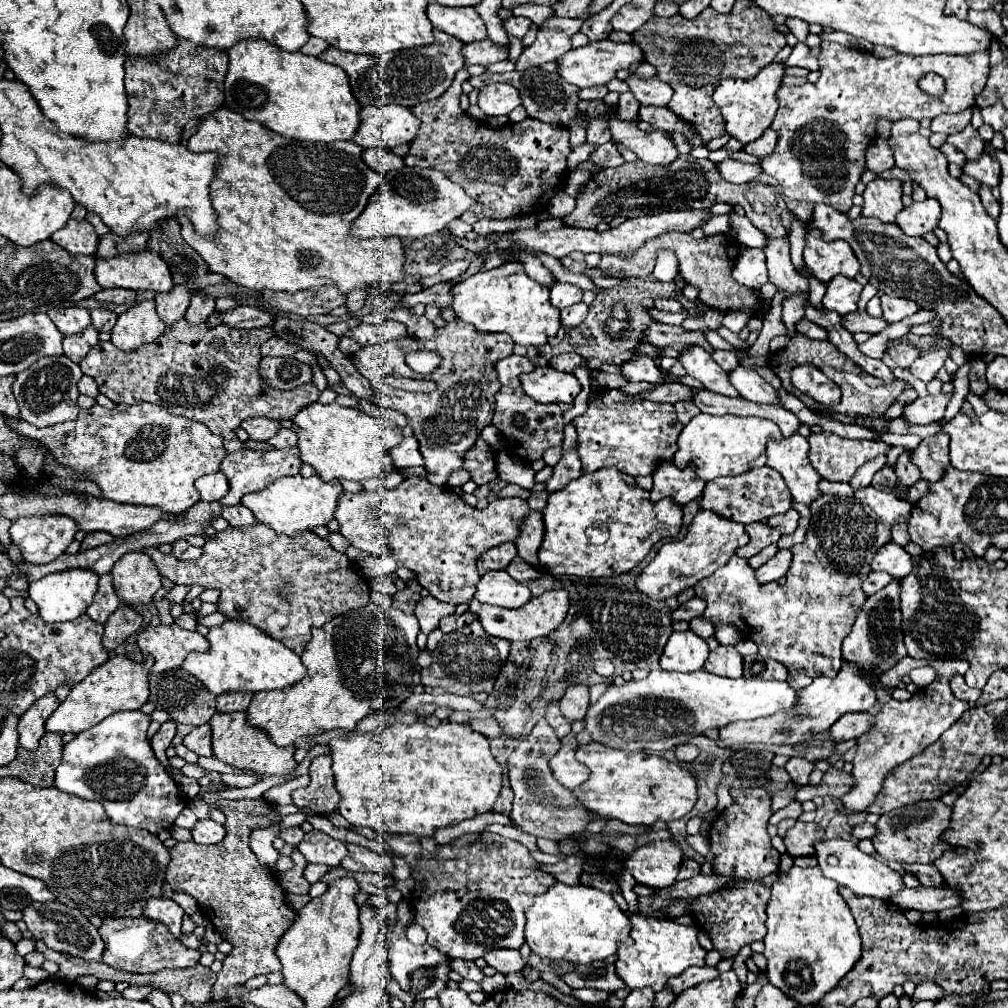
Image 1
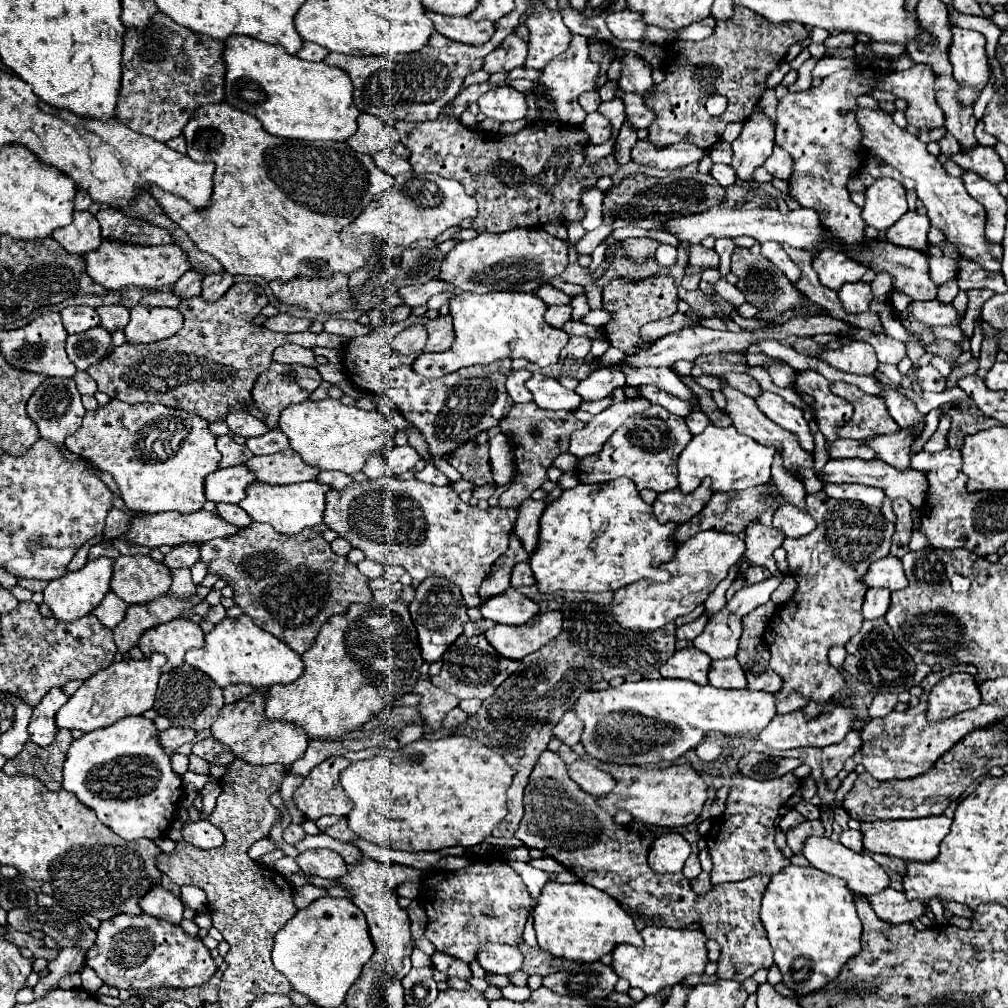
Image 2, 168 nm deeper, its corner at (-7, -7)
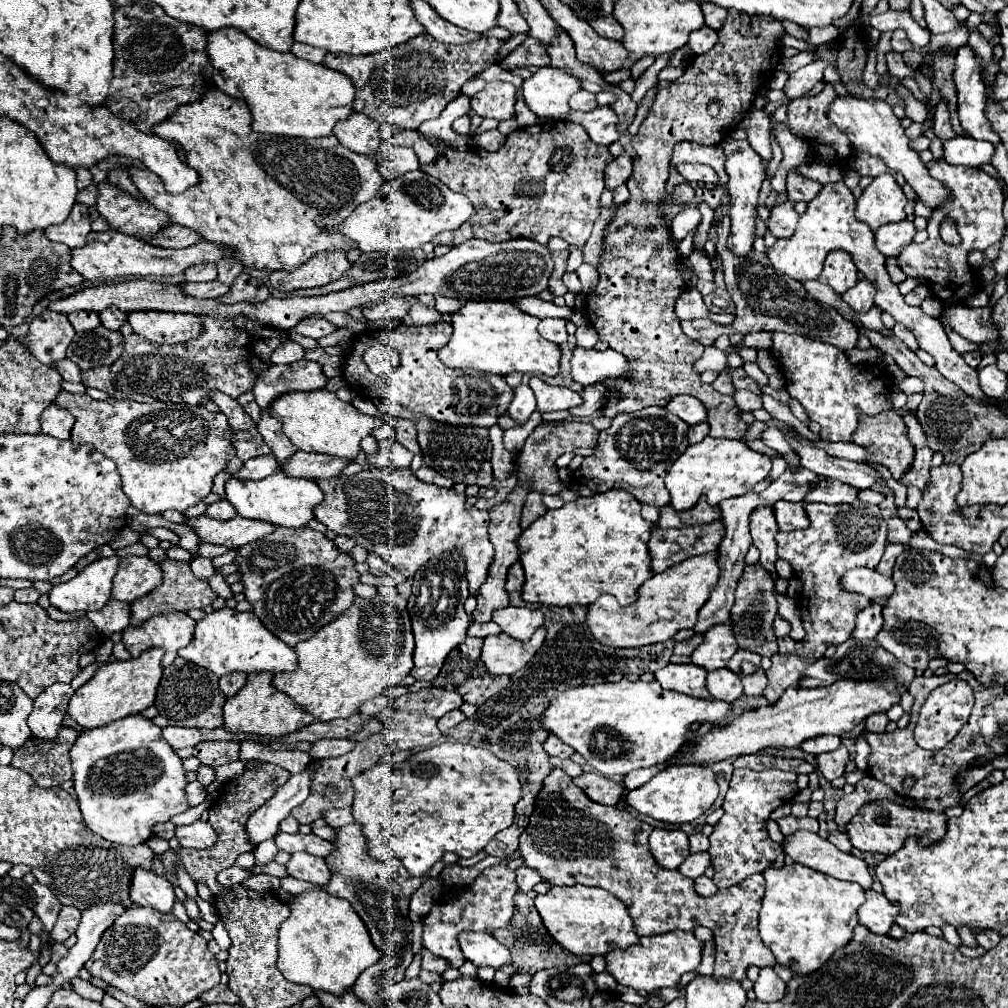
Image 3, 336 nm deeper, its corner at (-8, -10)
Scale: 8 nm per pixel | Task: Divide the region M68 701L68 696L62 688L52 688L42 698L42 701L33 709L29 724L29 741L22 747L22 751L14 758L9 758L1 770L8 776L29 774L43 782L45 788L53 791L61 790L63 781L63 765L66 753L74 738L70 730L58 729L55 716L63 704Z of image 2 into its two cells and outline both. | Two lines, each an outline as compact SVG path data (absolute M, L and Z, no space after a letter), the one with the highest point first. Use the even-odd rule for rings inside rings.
M52 688L33 709L29 724L29 741L41 747L54 742L58 732L55 716L68 696L62 688Z
M59 729L54 742L46 747L26 741L22 751L14 758L7 759L1 770L8 776L29 774L41 780L45 788L61 790L66 753L74 740L70 733L70 730Z

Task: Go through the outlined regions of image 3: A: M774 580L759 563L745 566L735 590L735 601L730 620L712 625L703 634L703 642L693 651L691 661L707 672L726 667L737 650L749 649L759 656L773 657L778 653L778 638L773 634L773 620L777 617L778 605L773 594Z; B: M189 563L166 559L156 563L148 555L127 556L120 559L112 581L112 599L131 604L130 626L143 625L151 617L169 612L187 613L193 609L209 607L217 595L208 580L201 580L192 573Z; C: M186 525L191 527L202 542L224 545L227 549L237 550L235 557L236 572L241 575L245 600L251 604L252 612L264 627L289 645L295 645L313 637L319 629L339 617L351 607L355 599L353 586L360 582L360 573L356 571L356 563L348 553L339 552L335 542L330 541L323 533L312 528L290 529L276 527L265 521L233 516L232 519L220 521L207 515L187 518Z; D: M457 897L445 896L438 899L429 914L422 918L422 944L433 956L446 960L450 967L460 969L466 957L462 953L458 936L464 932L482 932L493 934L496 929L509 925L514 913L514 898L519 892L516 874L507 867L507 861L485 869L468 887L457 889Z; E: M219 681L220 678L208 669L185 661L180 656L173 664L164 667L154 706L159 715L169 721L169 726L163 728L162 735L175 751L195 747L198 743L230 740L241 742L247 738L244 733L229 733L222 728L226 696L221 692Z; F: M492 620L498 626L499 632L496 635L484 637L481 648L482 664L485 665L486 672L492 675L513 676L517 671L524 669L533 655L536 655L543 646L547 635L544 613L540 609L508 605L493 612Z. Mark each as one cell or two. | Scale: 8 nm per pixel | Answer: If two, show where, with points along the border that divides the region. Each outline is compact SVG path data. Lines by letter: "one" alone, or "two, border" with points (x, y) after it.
A: two, border (730, 619), (733, 634), (738, 649)
B: two, border (160, 563), (159, 566), (163, 573), (161, 583), (131, 604)
C: two, border (275, 528), (260, 538), (246, 542), (235, 549)
D: one
E: two, border (169, 726), (197, 726), (209, 729), (217, 726), (221, 727)
F: two, border (543, 626), (539, 627), (527, 640), (515, 639), (506, 632), (499, 631)

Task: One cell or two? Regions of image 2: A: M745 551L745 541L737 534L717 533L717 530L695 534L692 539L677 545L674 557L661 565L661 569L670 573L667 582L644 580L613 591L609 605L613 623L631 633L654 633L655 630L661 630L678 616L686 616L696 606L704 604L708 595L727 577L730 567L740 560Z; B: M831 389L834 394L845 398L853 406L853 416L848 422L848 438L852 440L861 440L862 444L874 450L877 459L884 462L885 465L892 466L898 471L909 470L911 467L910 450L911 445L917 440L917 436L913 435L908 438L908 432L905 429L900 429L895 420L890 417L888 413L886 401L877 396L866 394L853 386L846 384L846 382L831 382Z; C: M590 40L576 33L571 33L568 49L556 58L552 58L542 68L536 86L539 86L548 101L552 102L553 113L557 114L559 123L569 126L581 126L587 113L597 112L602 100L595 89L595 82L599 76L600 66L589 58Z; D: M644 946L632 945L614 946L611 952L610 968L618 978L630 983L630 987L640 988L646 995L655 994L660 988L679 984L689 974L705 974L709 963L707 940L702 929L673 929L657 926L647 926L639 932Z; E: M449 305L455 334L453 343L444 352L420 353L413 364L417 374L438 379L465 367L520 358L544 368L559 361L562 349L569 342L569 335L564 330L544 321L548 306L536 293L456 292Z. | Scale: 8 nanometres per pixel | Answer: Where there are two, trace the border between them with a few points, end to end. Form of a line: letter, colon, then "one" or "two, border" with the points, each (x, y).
A: one
B: two, border (901, 429), (894, 433), (877, 434), (867, 437), (863, 441)
C: two, border (594, 89), (585, 91), (578, 98), (579, 105), (587, 112)
D: one
E: one

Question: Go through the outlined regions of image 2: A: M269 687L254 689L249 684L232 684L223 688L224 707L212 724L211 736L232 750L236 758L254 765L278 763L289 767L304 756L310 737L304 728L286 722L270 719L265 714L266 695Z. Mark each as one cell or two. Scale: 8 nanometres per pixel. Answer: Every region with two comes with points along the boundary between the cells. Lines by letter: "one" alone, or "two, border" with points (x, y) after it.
A: two, border (255, 691), (252, 691), (246, 697), (241, 697), (232, 703), (225, 704)

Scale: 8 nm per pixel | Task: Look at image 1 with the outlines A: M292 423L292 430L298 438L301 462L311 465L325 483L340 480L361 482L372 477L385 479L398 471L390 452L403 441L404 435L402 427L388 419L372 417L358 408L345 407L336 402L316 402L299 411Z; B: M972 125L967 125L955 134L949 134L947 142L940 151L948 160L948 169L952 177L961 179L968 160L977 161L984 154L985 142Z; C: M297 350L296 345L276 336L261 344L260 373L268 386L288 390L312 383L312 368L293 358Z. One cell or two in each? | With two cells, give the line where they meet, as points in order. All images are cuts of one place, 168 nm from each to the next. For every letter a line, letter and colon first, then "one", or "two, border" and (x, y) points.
A: one
B: two, border (947, 142), (958, 148), (967, 160)
C: two, border (262, 356), (277, 356), (292, 357)

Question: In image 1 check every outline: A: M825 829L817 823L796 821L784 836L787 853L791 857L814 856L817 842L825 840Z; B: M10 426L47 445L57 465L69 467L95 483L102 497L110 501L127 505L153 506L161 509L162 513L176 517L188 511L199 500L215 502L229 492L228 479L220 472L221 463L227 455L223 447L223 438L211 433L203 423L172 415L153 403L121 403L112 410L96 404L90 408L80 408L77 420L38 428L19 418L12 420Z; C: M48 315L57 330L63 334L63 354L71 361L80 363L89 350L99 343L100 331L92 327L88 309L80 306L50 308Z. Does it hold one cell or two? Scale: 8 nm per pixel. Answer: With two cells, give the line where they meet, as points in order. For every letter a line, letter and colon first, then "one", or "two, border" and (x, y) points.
A: one
B: two, border (219, 472), (204, 474), (194, 483), (200, 499)
C: two, border (91, 326), (87, 326), (74, 334), (64, 336)

